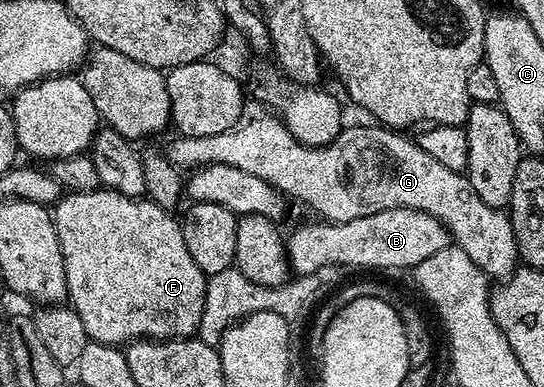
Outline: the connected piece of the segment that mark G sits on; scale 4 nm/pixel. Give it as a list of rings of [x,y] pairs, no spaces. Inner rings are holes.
[[[271,115],[272,117],[256,117],[253,121],[245,120],[243,123],[236,126],[235,129],[226,131],[222,135],[206,135],[205,137],[182,137],[177,136],[176,142],[173,143],[169,149],[166,149],[166,155],[173,163],[181,170],[191,171],[200,168],[202,165],[229,165],[230,167],[239,167],[241,171],[247,171],[250,175],[258,175],[258,179],[266,179],[266,183],[270,183],[275,187],[277,194],[288,197],[293,197],[296,201],[301,201],[304,205],[309,205],[314,212],[317,213],[317,218],[323,219],[328,223],[339,223],[342,221],[353,221],[359,217],[366,215],[374,215],[378,211],[386,211],[387,209],[397,209],[398,207],[406,207],[407,209],[421,209],[430,215],[434,215],[447,227],[451,240],[462,251],[466,251],[466,255],[483,271],[489,278],[500,277],[496,279],[507,279],[516,272],[518,268],[518,254],[516,252],[516,232],[512,226],[511,216],[504,209],[495,209],[487,205],[478,197],[474,190],[470,187],[467,176],[464,173],[455,173],[450,171],[450,167],[442,167],[442,163],[438,163],[438,159],[430,159],[430,155],[426,155],[426,151],[422,151],[422,147],[415,140],[407,141],[405,134],[400,131],[393,131],[387,127],[377,127],[372,125],[352,125],[341,128],[341,131],[329,145],[304,145],[298,139],[294,139],[294,135],[284,122],[280,120],[279,116]]]

